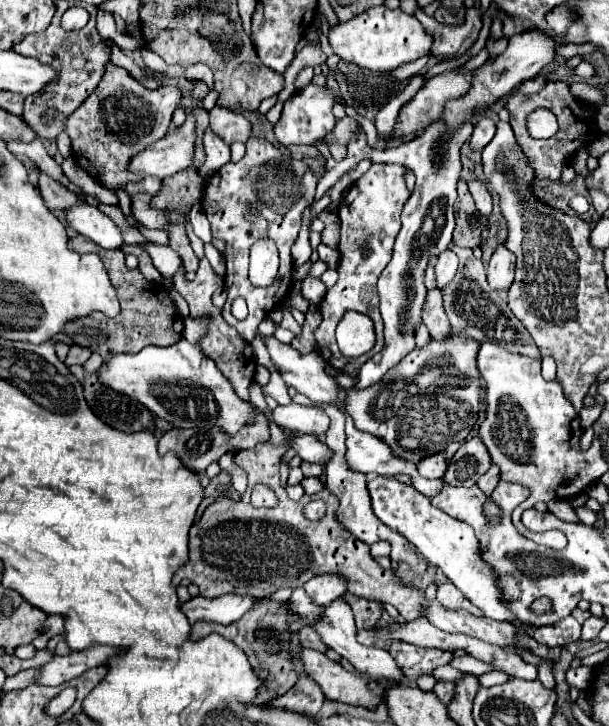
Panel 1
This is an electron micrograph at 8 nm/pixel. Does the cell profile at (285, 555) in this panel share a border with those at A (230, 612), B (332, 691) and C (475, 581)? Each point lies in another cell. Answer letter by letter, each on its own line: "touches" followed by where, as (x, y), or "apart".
A: touches (228, 593)
B: apart
C: touches (502, 621)

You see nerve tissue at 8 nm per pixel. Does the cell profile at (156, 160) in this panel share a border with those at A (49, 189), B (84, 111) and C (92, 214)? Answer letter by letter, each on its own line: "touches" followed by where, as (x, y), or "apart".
A: apart
B: touches (144, 150)
C: apart

